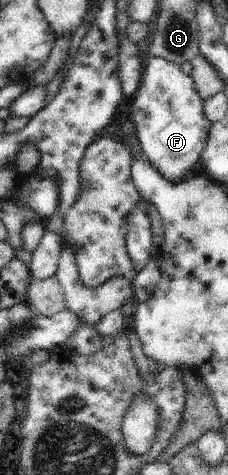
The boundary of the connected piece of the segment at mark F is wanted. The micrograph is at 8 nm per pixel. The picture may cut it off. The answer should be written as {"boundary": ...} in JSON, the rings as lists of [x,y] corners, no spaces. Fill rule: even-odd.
{"boundary":[[[148,57],[142,82],[131,100],[130,112],[134,118],[137,154],[145,157],[166,180],[181,181],[184,174],[200,160],[202,150],[206,148],[212,123],[204,114],[203,104],[204,101],[198,94],[194,80],[180,69],[180,65],[162,57]]]}

